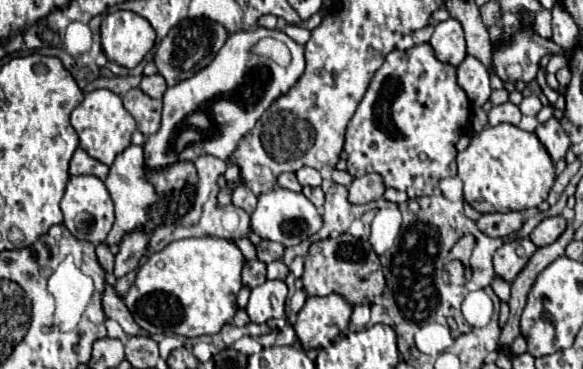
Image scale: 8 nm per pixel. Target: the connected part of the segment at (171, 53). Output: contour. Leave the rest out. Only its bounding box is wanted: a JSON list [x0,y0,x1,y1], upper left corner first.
[155,19,227,87]

